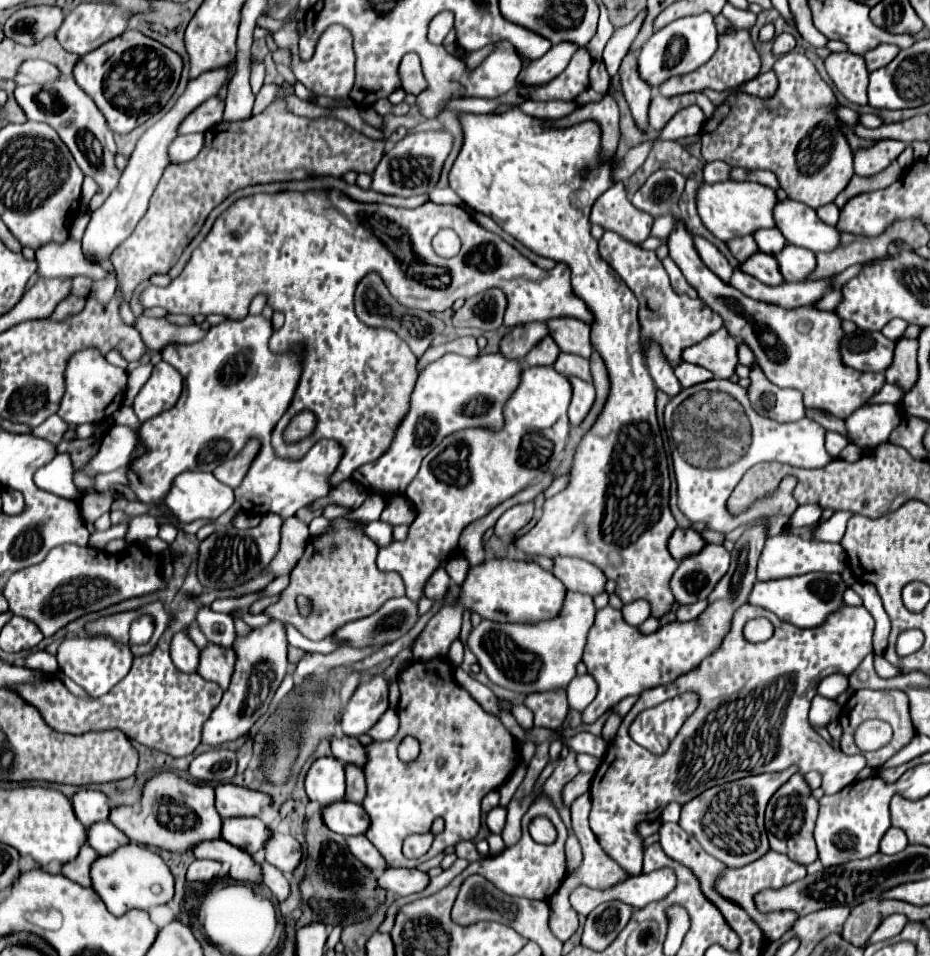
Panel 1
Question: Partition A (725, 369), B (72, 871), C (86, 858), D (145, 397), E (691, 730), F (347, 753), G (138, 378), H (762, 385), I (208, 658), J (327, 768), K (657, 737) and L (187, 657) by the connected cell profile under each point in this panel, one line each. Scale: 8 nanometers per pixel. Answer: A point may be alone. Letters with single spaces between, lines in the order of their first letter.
A
B C
D
E
F
G
H
I
J
K
L

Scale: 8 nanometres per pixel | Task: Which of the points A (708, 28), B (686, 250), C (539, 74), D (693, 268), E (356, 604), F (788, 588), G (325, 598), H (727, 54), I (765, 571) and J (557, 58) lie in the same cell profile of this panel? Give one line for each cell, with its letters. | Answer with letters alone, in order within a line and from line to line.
A
B D
C J
E G
F
H
I

